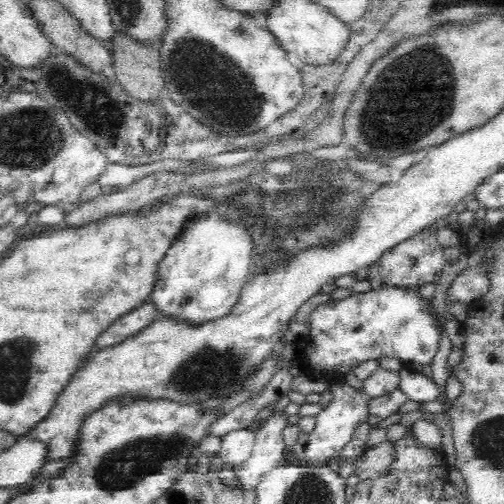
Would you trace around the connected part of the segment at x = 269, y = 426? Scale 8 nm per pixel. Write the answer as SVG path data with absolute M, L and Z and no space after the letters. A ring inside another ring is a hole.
M278 412L264 420L256 430L255 444L251 455L236 469L240 483L246 487L256 487L260 477L268 472L287 453L282 432L288 426L288 416Z

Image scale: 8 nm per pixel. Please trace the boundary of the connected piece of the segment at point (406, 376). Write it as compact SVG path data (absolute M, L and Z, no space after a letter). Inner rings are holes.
M408 365L399 372L399 376L399 388L411 401L422 404L438 400L440 388L432 377L412 371Z

